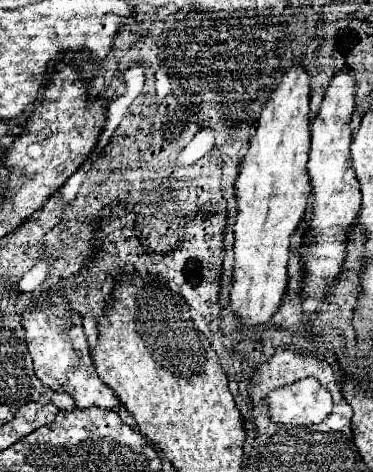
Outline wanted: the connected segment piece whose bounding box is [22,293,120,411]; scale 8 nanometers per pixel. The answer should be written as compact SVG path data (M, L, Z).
M44 293L42 297L36 297L30 301L30 305L22 313L22 327L26 331L26 345L30 355L34 357L34 371L36 377L56 389L68 393L78 409L86 407L102 407L102 409L118 409L120 403L112 389L104 385L96 373L96 367L90 357L88 341L82 329L82 317L76 309L70 307L66 297L60 297L60 301L50 301L46 303L48 295Z

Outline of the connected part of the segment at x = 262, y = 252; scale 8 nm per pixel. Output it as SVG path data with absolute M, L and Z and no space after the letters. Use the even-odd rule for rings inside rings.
M296 63L286 69L276 91L266 101L266 107L262 107L256 133L242 159L240 175L236 179L236 197L240 211L234 225L234 281L230 299L234 313L246 325L270 321L270 317L282 303L288 283L290 237L304 217L308 195L312 191L310 177L306 171L308 151L310 151L310 77L306 69Z

